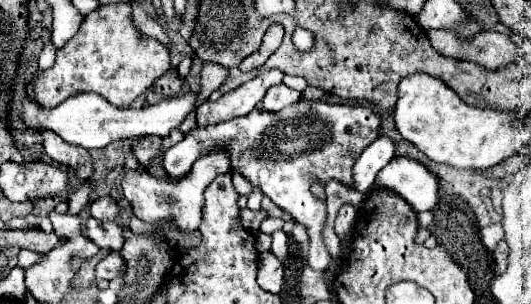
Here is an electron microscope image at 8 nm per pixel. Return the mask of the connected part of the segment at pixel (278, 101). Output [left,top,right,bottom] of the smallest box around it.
[262,84,300,110]

